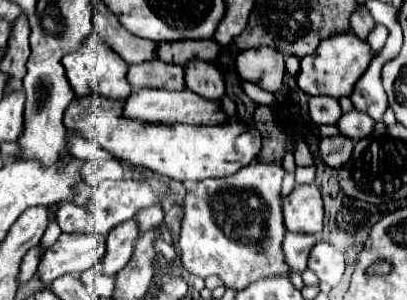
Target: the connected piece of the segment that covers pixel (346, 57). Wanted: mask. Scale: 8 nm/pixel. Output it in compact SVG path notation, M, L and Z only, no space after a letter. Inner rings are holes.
M353 32L329 36L327 40L321 40L319 48L313 54L301 58L301 70L295 80L297 86L311 96L333 96L333 98L349 96L355 82L367 70L371 58L373 58L371 46L365 40L359 40Z

